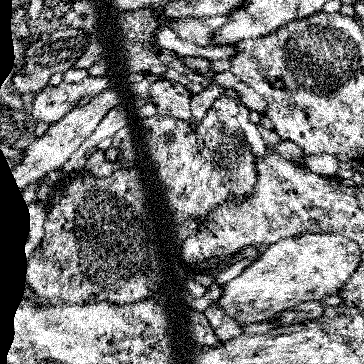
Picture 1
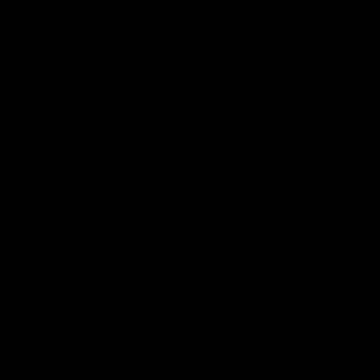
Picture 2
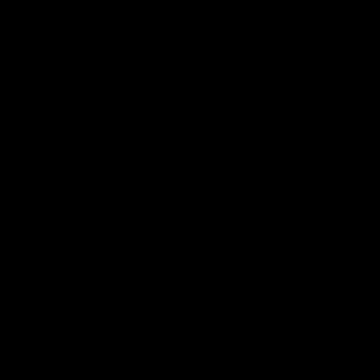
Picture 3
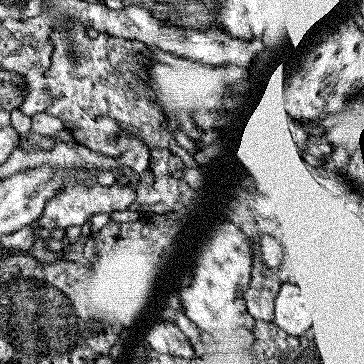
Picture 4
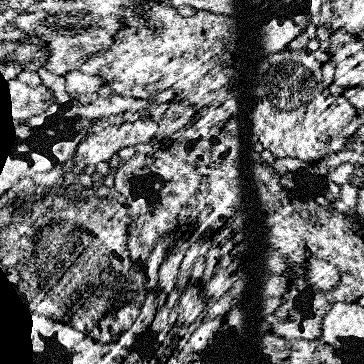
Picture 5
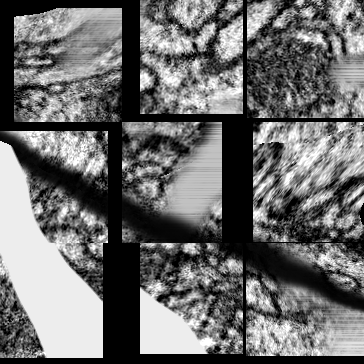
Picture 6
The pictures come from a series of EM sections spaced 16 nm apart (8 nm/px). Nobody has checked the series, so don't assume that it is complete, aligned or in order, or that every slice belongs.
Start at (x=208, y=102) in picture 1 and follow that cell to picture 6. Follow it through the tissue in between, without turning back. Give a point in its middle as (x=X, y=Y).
(x=146, y=187)

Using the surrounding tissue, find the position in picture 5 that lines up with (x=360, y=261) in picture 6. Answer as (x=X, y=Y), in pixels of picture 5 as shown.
(x=359, y=249)

